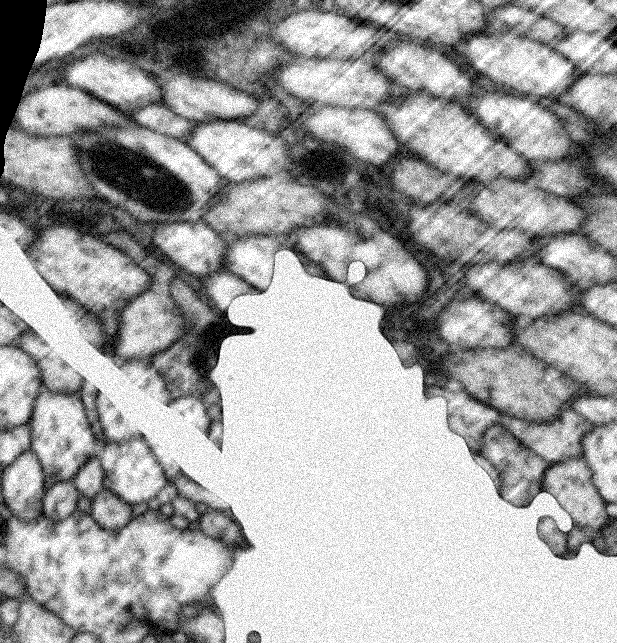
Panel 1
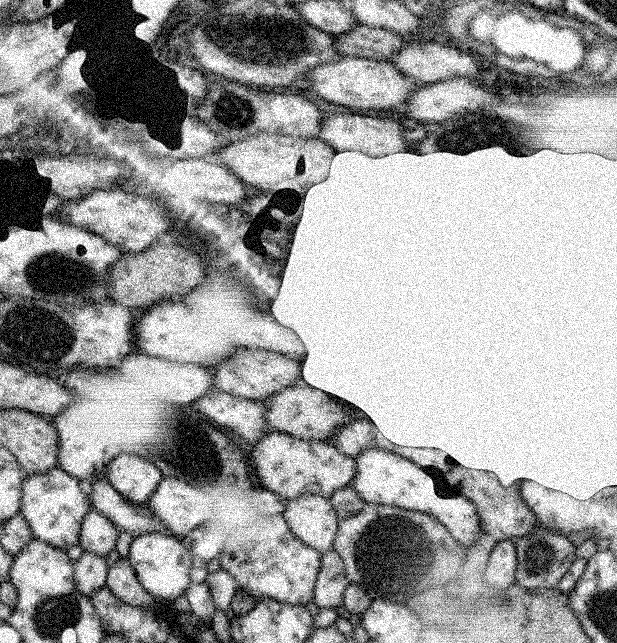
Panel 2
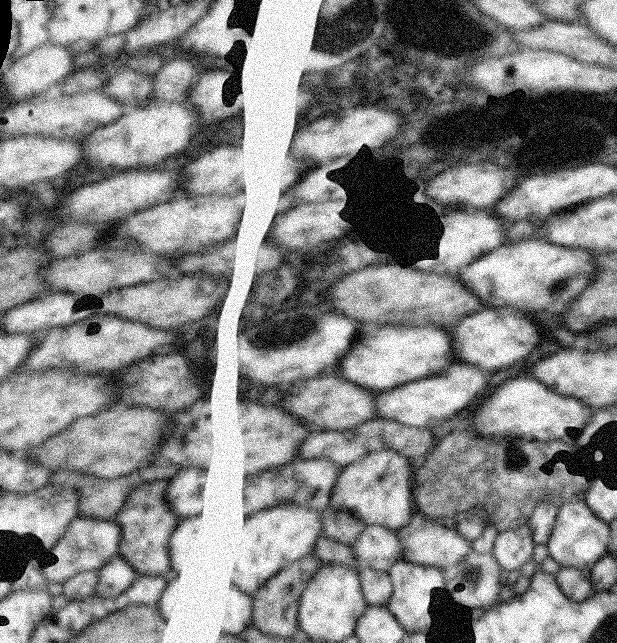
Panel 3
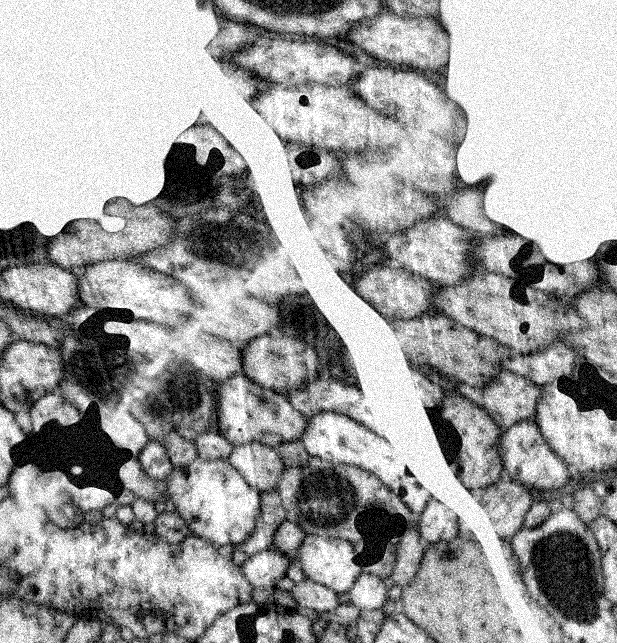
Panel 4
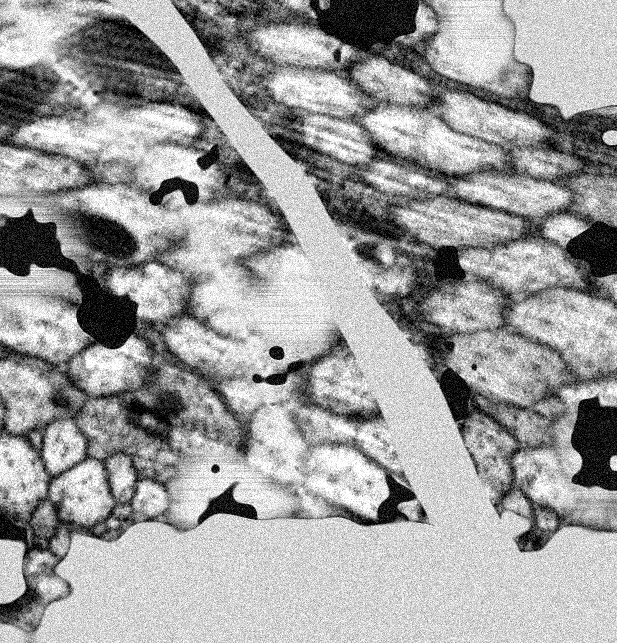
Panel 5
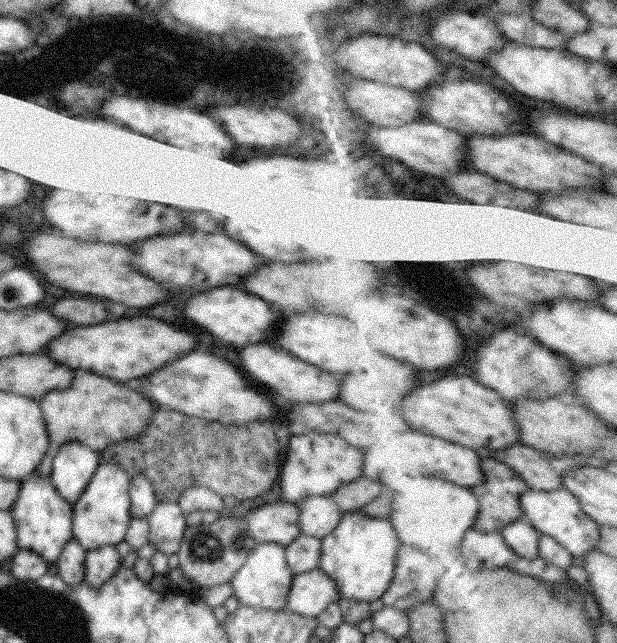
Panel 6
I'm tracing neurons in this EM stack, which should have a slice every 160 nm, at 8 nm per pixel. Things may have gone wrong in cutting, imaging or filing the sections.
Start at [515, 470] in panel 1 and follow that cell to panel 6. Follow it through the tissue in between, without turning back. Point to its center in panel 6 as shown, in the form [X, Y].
[498, 495]

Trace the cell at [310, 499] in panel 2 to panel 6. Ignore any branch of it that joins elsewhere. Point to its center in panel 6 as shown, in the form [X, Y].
[320, 516]

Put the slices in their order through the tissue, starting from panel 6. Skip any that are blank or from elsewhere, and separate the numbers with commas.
6, 3, 5, 1, 4, 2

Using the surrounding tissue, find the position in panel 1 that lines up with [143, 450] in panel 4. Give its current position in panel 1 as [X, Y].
[206, 427]

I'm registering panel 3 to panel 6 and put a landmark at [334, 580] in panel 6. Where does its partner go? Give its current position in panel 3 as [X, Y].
[346, 618]

